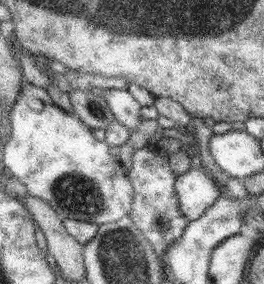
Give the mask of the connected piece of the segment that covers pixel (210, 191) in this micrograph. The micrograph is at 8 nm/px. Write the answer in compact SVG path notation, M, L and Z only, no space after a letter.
M196 163L188 171L175 177L174 190L180 212L188 221L198 219L221 196L212 177Z

